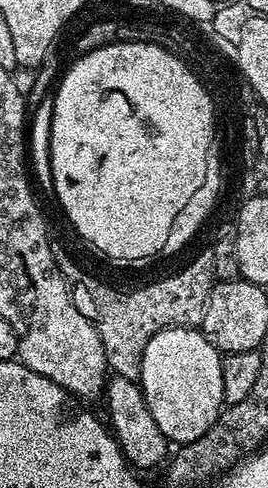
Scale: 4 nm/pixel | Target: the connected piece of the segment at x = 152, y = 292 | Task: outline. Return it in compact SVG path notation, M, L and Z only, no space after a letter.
M58 239L52 240L51 250L58 259L63 276L68 282L73 283L74 292L82 308L86 310L87 318L94 323L97 335L101 335L101 347L105 347L108 370L114 376L124 377L130 381L139 381L143 352L149 339L153 339L153 335L172 327L202 326L207 300L211 289L217 284L215 255L211 251L197 254L191 265L185 266L173 277L163 277L152 285L143 285L140 289L122 293L121 290L110 289L105 282L90 277L85 270L78 269L69 258L63 257L67 249Z

